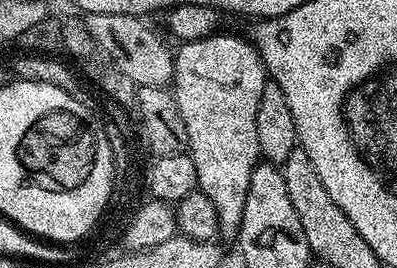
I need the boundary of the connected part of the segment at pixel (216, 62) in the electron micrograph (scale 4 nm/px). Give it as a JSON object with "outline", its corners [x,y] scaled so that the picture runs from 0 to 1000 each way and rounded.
{"outline":[[[544,116],[494,153],[458,157],[448,172],[451,187],[438,187],[436,358],[456,429],[456,459],[466,459],[469,567],[481,575],[486,623],[496,638],[499,716],[526,728],[526,757],[547,772],[549,881],[589,903],[599,888],[617,787],[627,668],[657,601],[647,534],[647,384],[657,384],[657,340],[678,291],[640,164],[630,149],[610,153],[582,123],[562,119]]]}

